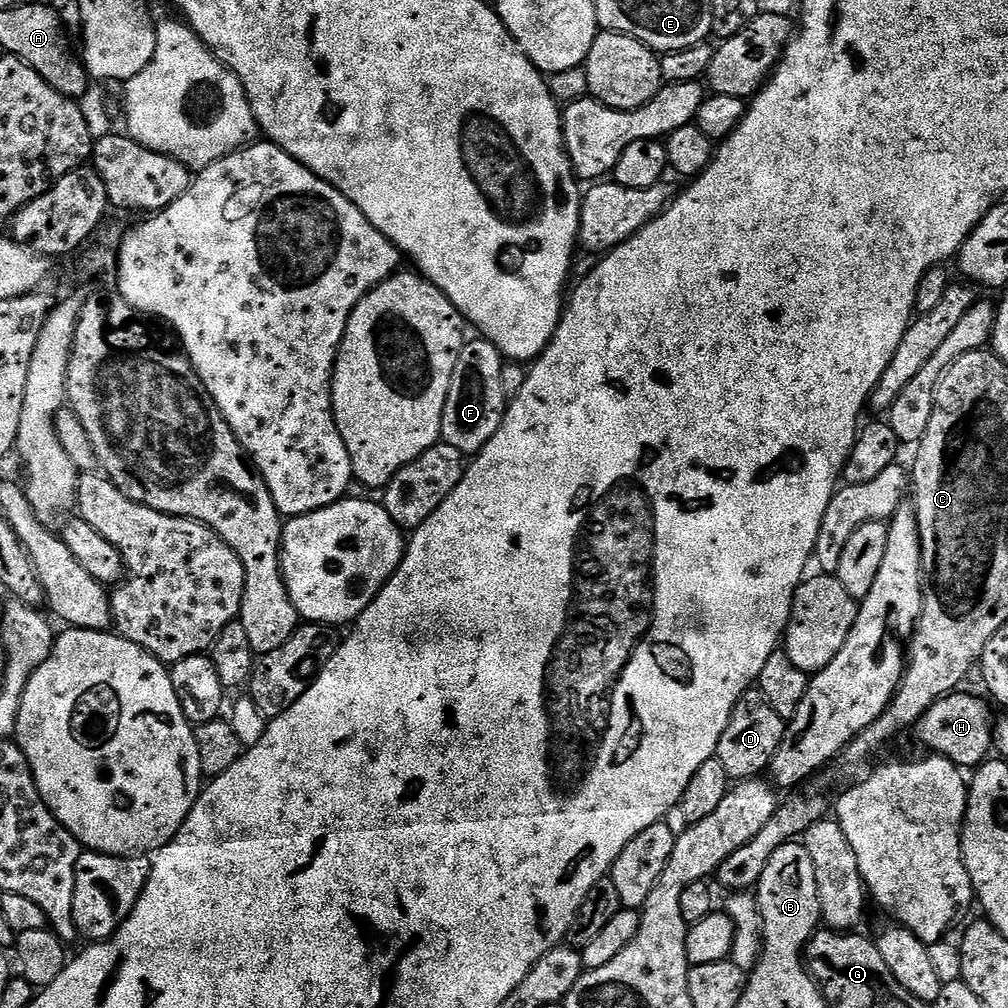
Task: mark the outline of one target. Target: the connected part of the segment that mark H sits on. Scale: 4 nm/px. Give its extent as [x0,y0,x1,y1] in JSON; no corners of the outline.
[914,690,994,770]

